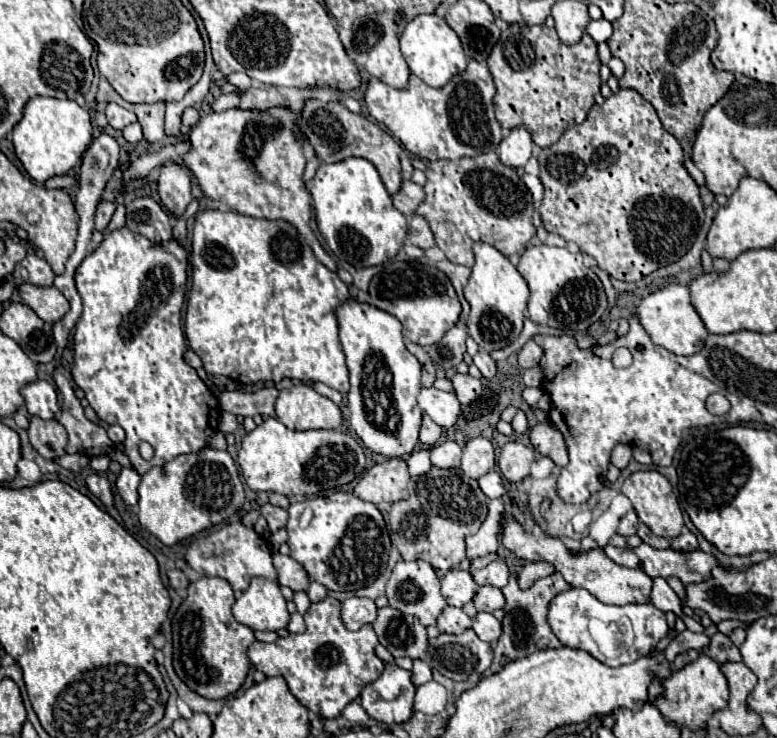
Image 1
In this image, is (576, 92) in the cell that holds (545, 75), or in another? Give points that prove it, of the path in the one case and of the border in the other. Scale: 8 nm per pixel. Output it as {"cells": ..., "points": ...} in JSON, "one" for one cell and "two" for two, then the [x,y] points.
{"cells":"one","points":[[559,88]]}

